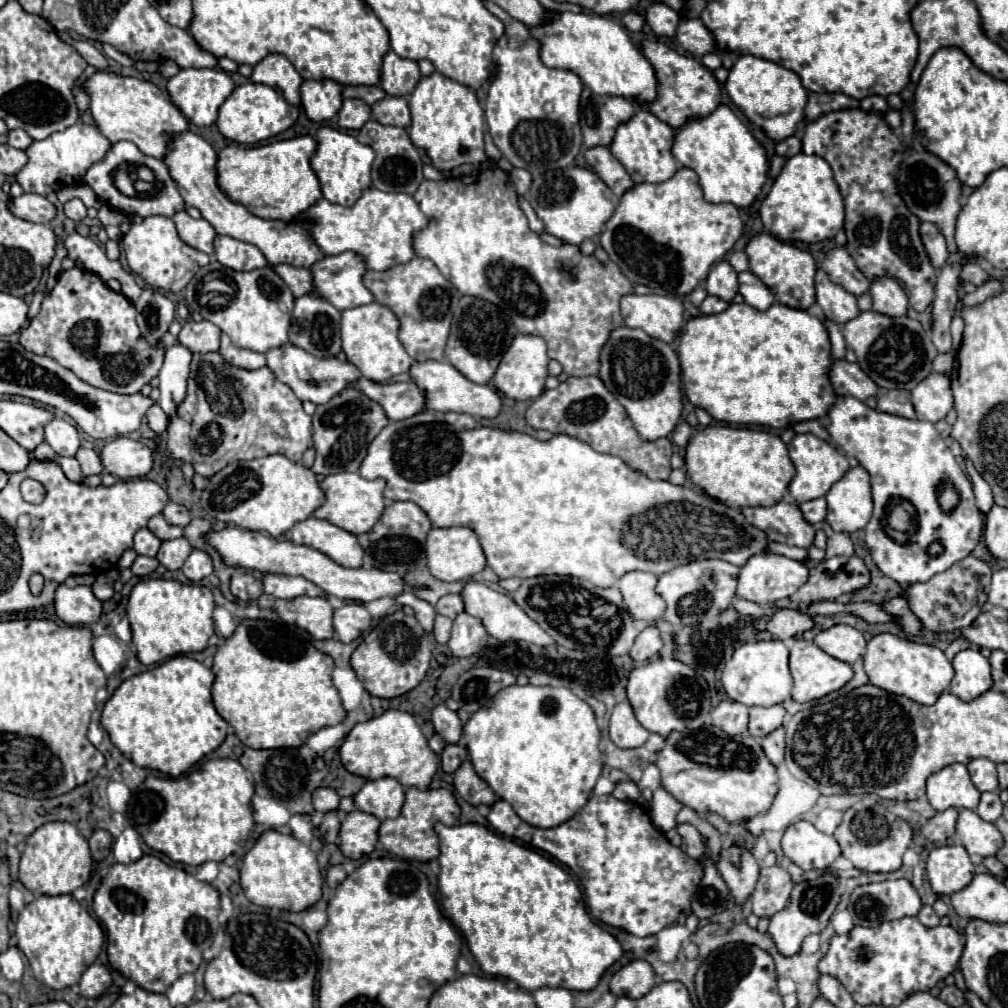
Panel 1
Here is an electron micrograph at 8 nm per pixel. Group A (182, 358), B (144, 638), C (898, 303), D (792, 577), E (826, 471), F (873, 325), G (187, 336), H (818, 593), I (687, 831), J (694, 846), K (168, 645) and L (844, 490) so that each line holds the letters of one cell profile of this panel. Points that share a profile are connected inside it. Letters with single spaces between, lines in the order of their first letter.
A
B K
C
D
E
F
G
H
I J
L

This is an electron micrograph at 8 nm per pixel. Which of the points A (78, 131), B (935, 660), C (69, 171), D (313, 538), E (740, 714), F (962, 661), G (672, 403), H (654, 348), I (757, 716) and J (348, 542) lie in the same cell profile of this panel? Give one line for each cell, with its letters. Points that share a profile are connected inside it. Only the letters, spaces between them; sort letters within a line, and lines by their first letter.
A C
B
D J
E
F
G H
I

